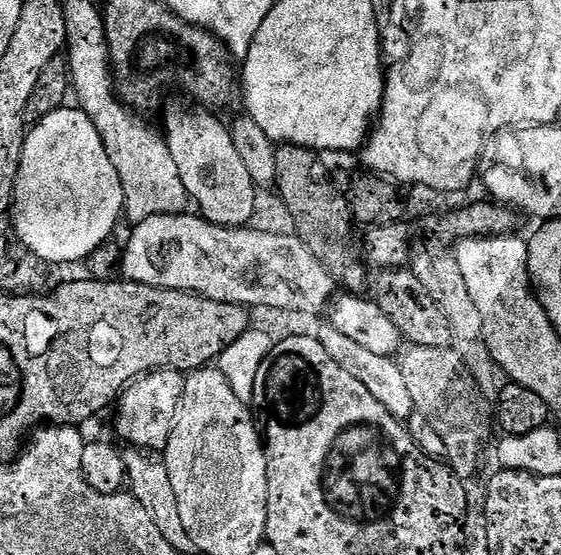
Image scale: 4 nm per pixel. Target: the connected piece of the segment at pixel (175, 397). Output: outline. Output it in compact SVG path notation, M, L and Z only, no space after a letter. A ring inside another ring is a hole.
M162 368L146 373L121 391L115 406L117 430L132 447L146 452L164 451L173 431L173 421L181 403L185 379L186 375L180 370Z

